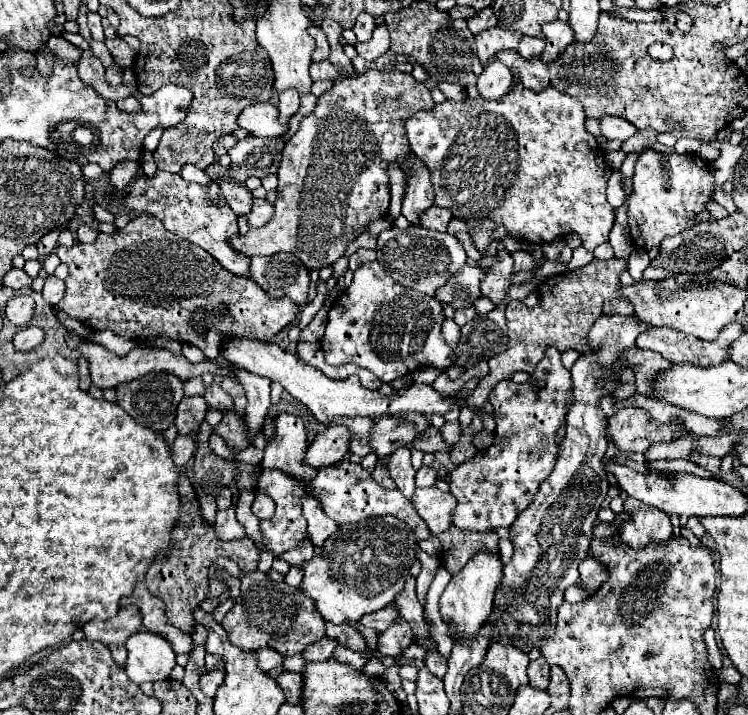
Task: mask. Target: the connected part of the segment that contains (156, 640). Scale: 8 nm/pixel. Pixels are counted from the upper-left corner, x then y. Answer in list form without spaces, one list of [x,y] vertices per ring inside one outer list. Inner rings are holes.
[[[137,631],[127,639],[127,677],[141,685],[143,681],[159,681],[169,679],[171,669],[175,667],[177,653],[171,643],[151,631]]]

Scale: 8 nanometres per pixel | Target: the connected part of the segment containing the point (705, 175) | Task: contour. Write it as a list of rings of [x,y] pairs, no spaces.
[[[645,149],[637,161],[635,161],[635,175],[633,175],[633,195],[629,199],[629,229],[631,239],[635,245],[651,249],[659,247],[663,237],[677,235],[689,227],[693,227],[697,221],[693,219],[697,213],[705,211],[705,203],[713,197],[713,177],[709,171],[709,165],[699,155],[679,155],[679,153],[661,153],[653,149]]]

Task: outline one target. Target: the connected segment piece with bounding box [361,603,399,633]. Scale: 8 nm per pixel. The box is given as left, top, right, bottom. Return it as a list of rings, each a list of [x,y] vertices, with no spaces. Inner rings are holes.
[[[393,603],[389,607],[383,607],[381,611],[375,611],[375,613],[369,613],[369,615],[363,615],[361,617],[361,623],[367,625],[367,627],[373,627],[375,631],[385,631],[385,627],[391,627],[393,625],[393,619],[399,619],[399,607]]]

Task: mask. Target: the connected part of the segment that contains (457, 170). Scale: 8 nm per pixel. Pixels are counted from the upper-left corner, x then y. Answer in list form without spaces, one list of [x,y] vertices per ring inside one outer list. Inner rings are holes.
[[[513,75],[509,95],[497,101],[467,97],[463,101],[435,103],[433,109],[417,111],[405,121],[405,129],[411,151],[431,173],[435,205],[449,209],[453,217],[467,223],[469,235],[483,257],[497,227],[505,227],[509,237],[533,245],[545,245],[569,233],[577,233],[587,251],[609,241],[609,231],[615,223],[615,211],[605,199],[611,167],[605,163],[605,153],[599,149],[597,139],[585,129],[585,111],[577,99],[553,87],[541,93],[531,91]]]

